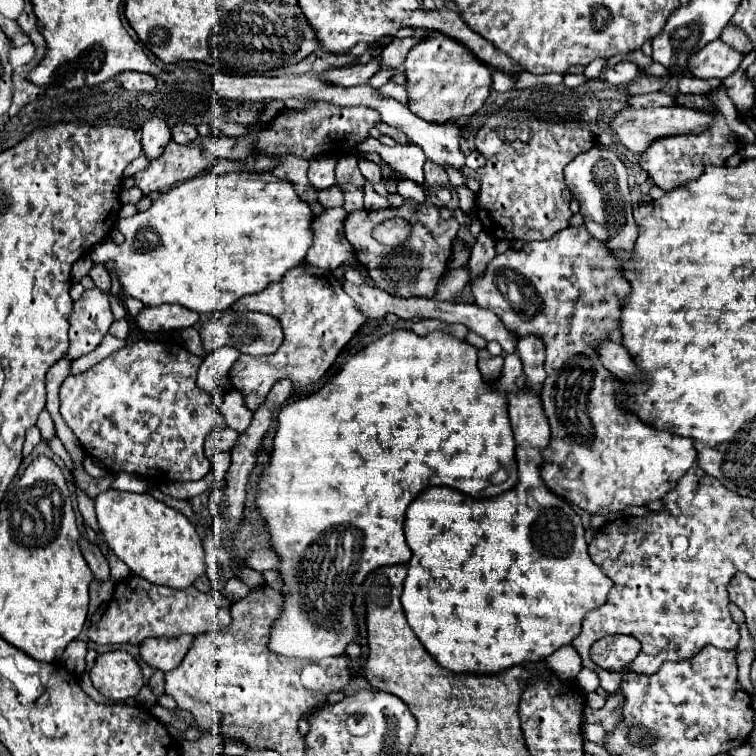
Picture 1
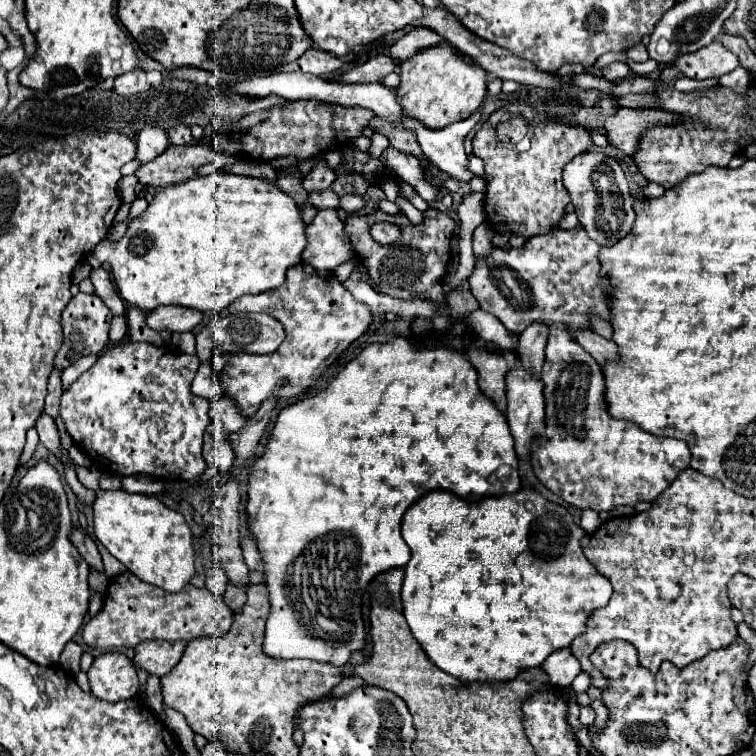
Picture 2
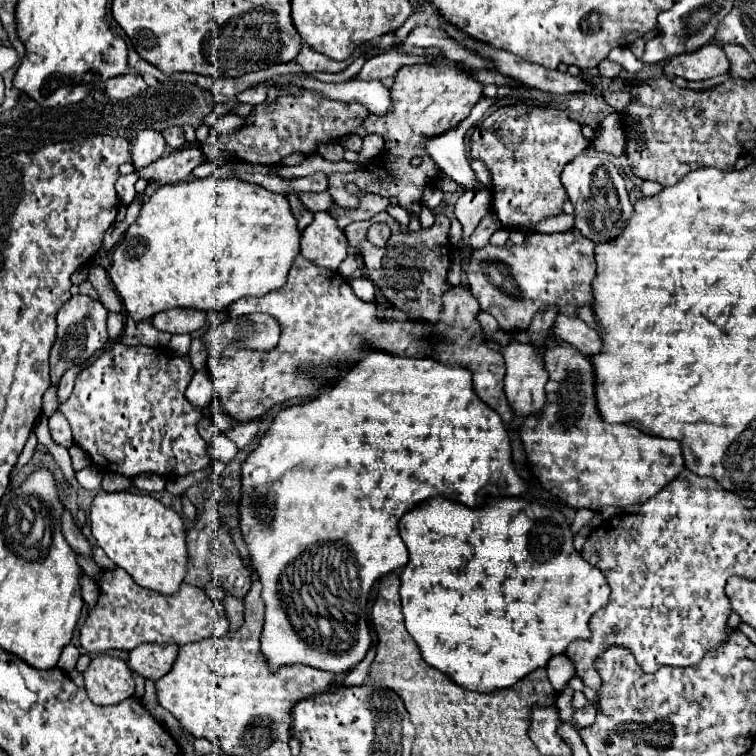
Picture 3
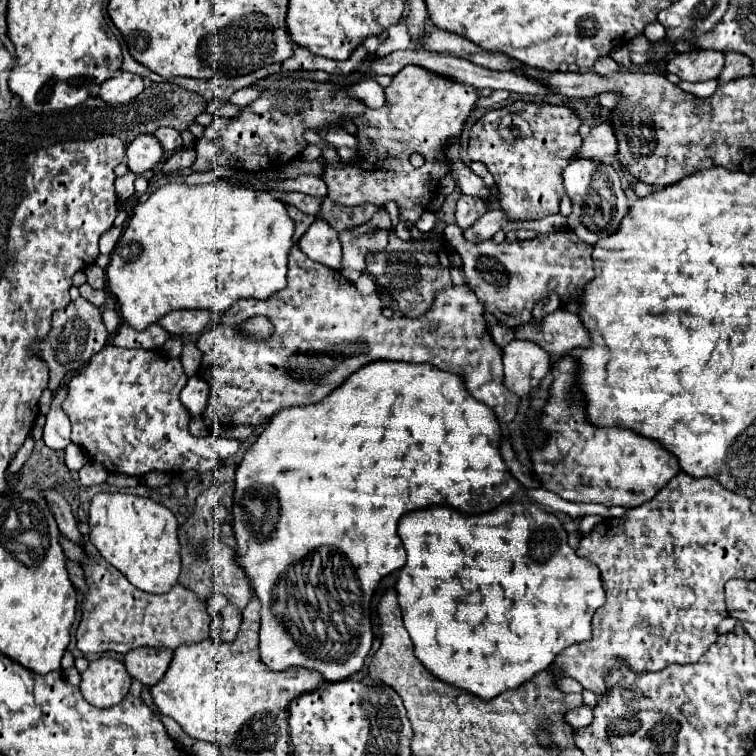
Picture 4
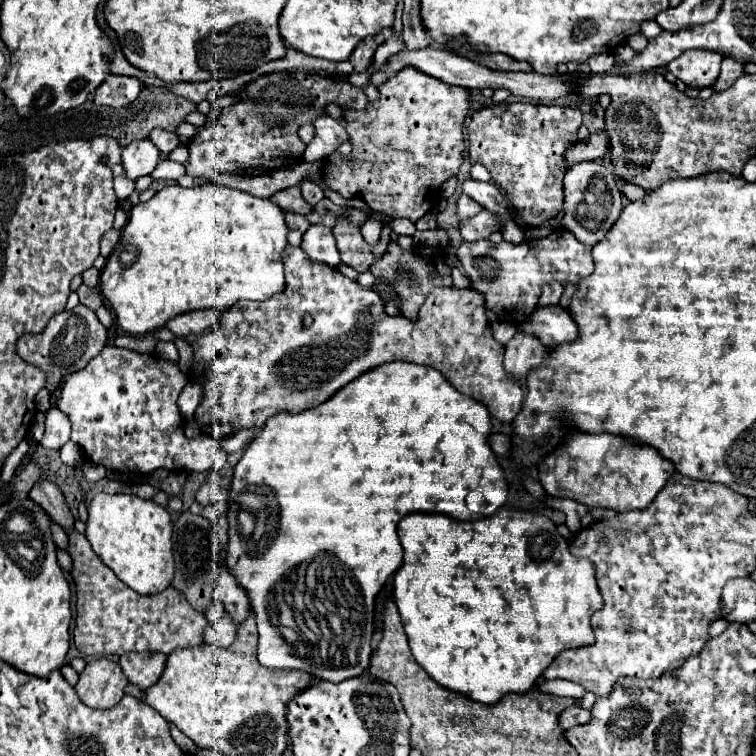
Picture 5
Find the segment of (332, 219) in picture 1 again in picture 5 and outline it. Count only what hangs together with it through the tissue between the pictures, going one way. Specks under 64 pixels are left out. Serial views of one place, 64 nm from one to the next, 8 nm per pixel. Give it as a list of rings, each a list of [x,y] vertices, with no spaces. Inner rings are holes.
[[[310,226],[302,238],[302,250],[318,262],[336,268],[340,264],[340,252],[336,248],[334,234],[328,226]]]

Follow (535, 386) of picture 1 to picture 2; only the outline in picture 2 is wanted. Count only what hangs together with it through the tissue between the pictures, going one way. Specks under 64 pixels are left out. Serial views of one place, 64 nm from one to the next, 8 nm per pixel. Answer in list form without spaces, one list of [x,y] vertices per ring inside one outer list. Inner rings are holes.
[[[532,324],[520,334],[518,350],[520,350],[520,362],[534,370],[534,366],[544,364],[544,348],[548,340],[548,324]]]

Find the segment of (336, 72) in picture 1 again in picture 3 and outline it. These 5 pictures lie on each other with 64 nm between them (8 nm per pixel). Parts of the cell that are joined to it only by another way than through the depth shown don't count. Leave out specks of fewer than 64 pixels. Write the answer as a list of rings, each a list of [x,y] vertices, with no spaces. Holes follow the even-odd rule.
[[[390,50],[384,54],[378,54],[370,60],[366,60],[362,72],[356,76],[358,80],[382,80],[386,76],[396,76],[396,72],[402,66],[408,64],[420,64],[420,62],[432,62],[432,58],[428,56],[408,56],[406,52],[400,50]]]

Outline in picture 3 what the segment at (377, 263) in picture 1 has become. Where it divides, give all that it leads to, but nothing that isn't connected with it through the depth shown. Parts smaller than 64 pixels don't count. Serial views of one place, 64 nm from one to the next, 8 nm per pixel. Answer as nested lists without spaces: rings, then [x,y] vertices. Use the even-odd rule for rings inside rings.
[[[380,212],[366,222],[352,222],[344,230],[344,234],[348,242],[362,252],[370,280],[380,288],[380,292],[386,296],[390,304],[404,310],[410,320],[430,320],[430,322],[434,320],[436,322],[442,310],[442,294],[450,288],[446,280],[446,272],[450,268],[448,230],[450,230],[450,220],[446,216],[436,216],[436,222],[432,228],[402,234],[398,222],[388,212]],[[374,222],[384,222],[392,230],[392,236],[386,248],[372,246],[366,240],[366,232],[370,224]]]

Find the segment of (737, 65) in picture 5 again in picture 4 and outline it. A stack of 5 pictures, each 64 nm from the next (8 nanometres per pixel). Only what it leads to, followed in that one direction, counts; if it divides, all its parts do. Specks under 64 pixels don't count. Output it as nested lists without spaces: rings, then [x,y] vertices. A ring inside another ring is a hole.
[[[728,52],[724,72],[720,72],[720,76],[718,76],[718,84],[726,84],[726,82],[730,82],[734,78],[742,78],[742,76],[752,76],[752,60],[742,54]]]

